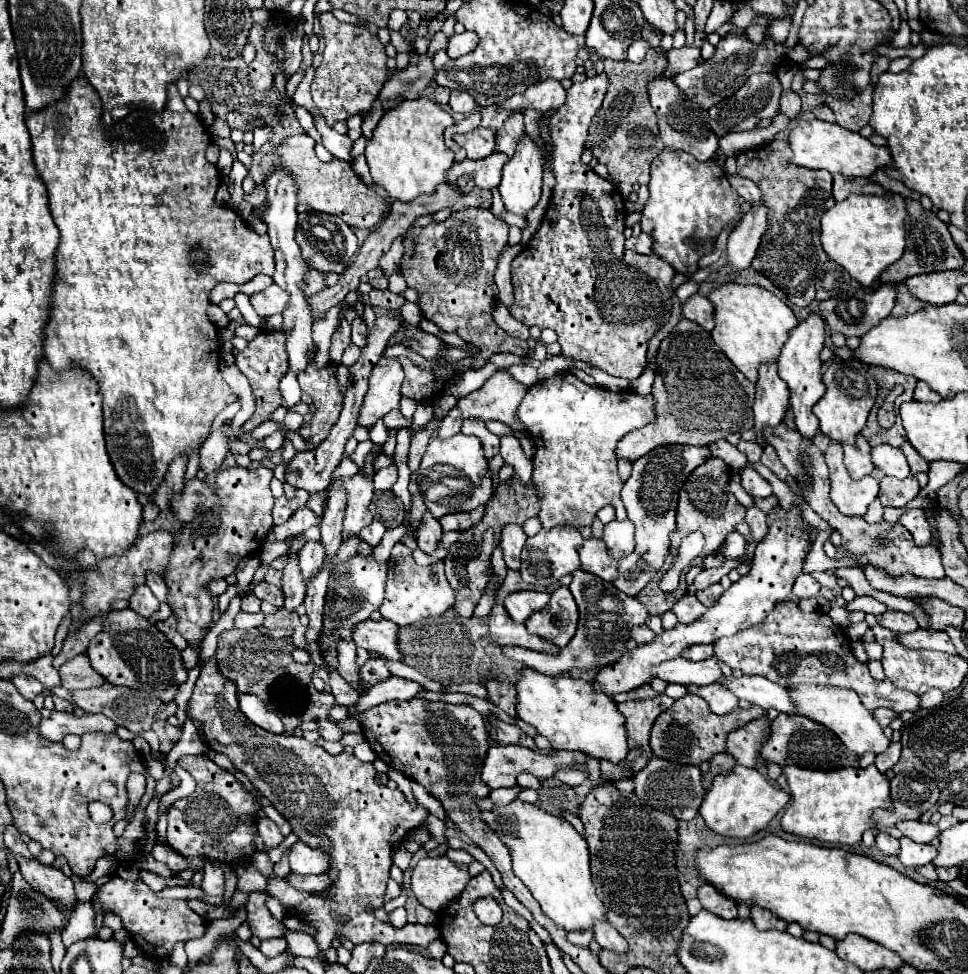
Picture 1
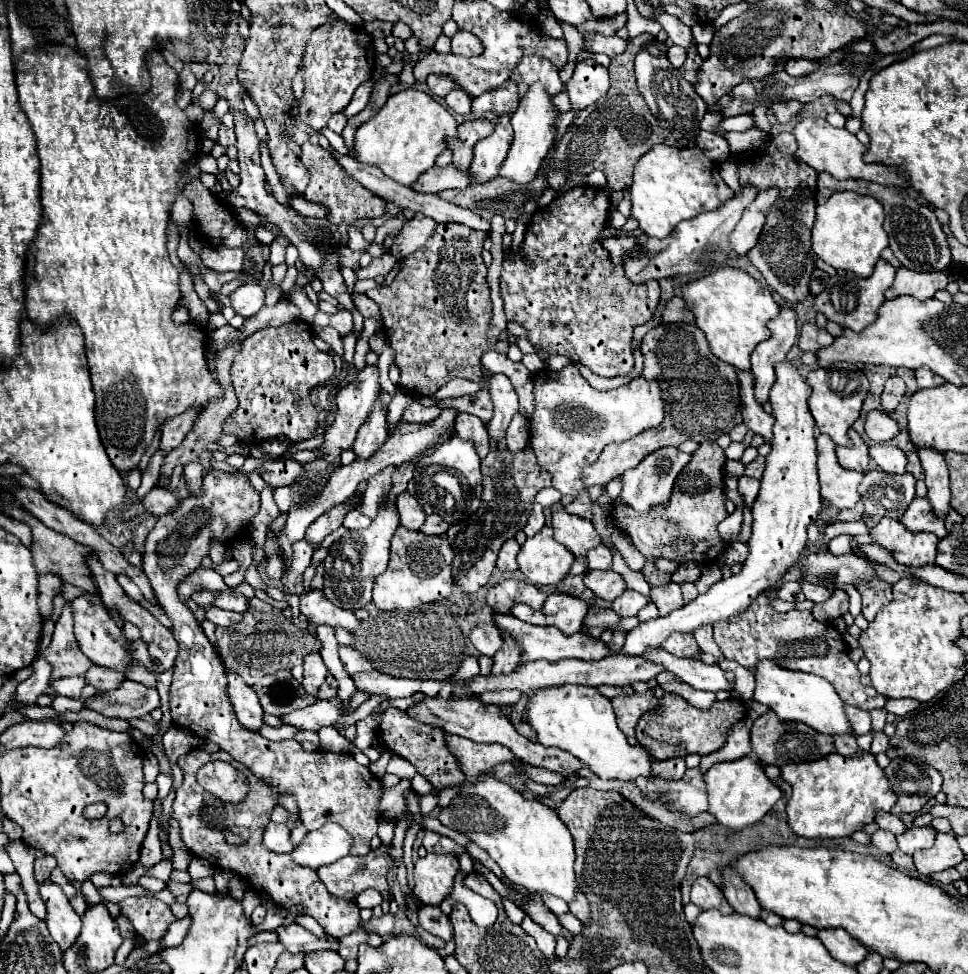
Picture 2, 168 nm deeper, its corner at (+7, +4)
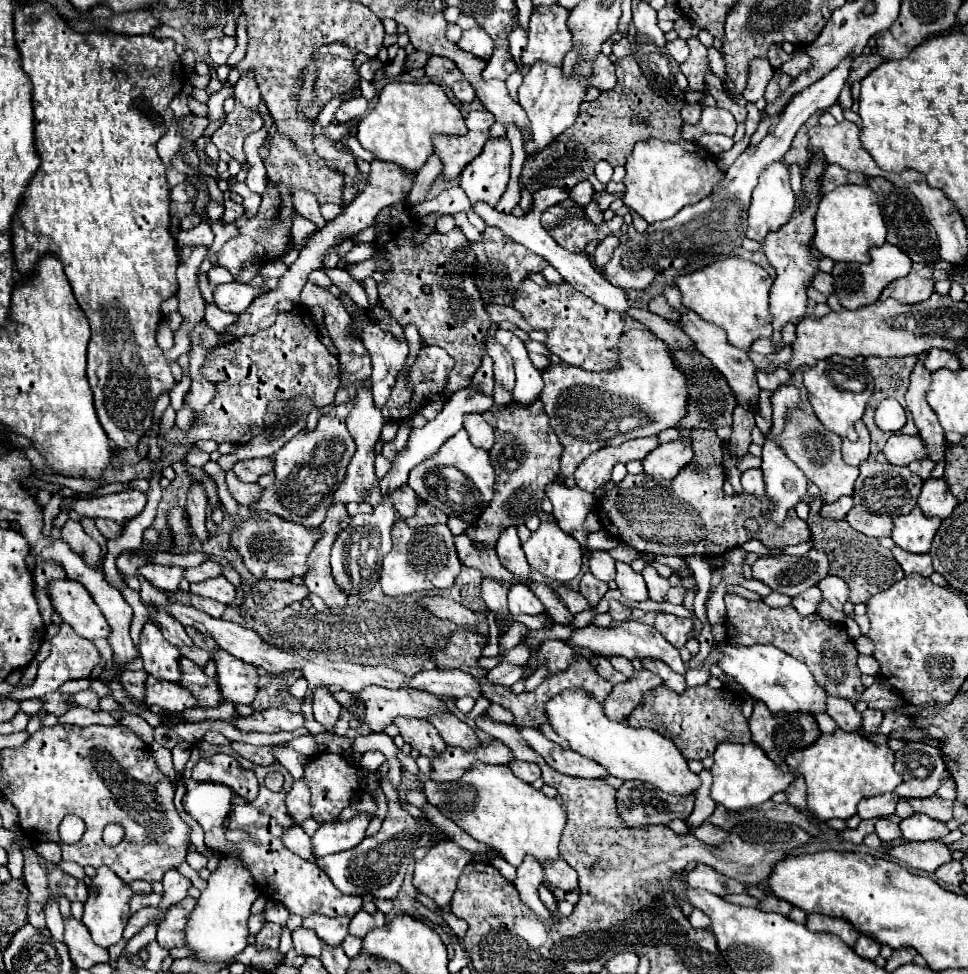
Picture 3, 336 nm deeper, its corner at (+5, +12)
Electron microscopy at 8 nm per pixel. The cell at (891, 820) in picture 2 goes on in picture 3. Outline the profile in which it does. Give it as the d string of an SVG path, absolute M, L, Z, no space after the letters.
M882 794L882 796L872 796L872 798L864 798L858 804L858 816L862 820L870 820L870 818L886 818L896 810L898 804L898 796L892 794Z

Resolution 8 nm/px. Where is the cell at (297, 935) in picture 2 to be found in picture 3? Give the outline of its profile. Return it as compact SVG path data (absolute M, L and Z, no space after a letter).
M310 916L304 918L304 928L312 928L316 930L316 934L332 944L332 946L340 946L340 942L348 936L348 924L352 918L342 916L342 918L324 918L324 916Z

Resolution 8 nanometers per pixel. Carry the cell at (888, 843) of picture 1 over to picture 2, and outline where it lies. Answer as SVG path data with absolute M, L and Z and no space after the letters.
M878 830L876 834L872 834L872 844L884 854L892 854L896 850L896 836L892 832Z

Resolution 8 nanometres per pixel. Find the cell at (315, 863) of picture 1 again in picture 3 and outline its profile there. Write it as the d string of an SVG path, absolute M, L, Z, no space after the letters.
M358 812L354 818L346 822L324 822L322 828L316 830L312 836L312 846L314 846L314 856L326 856L326 854L336 854L342 850L350 850L358 846L364 836L366 828L372 820L372 814L368 812Z

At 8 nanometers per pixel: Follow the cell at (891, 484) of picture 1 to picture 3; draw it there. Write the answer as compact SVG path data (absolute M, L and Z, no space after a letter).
M866 460L860 464L860 476L854 486L854 506L846 514L848 524L872 538L882 538L890 536L892 532L892 518L908 514L920 496L922 480L914 472L908 470L908 466L892 466L888 462L878 462L878 460Z

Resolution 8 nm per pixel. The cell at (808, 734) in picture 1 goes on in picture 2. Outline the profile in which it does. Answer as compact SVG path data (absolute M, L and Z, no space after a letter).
M772 710L762 714L754 722L750 738L752 738L752 750L762 760L762 764L774 764L774 766L782 766L786 762L812 762L836 752L832 736L820 734L802 722L782 722Z

